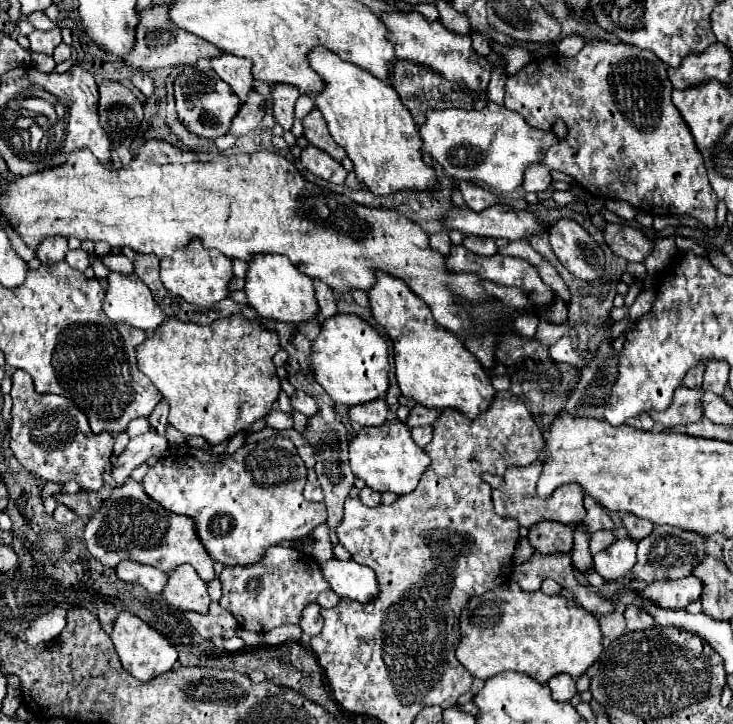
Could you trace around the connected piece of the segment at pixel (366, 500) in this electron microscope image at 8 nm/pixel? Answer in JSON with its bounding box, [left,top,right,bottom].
[359,487,381,507]

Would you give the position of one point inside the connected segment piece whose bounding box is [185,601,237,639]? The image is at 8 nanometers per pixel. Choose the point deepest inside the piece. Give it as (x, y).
(212, 625)

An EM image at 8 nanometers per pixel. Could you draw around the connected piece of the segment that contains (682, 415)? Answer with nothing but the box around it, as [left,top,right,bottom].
[649,387,703,429]

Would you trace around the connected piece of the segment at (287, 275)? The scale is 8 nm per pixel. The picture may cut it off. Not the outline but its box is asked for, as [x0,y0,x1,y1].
[245,255,319,323]

